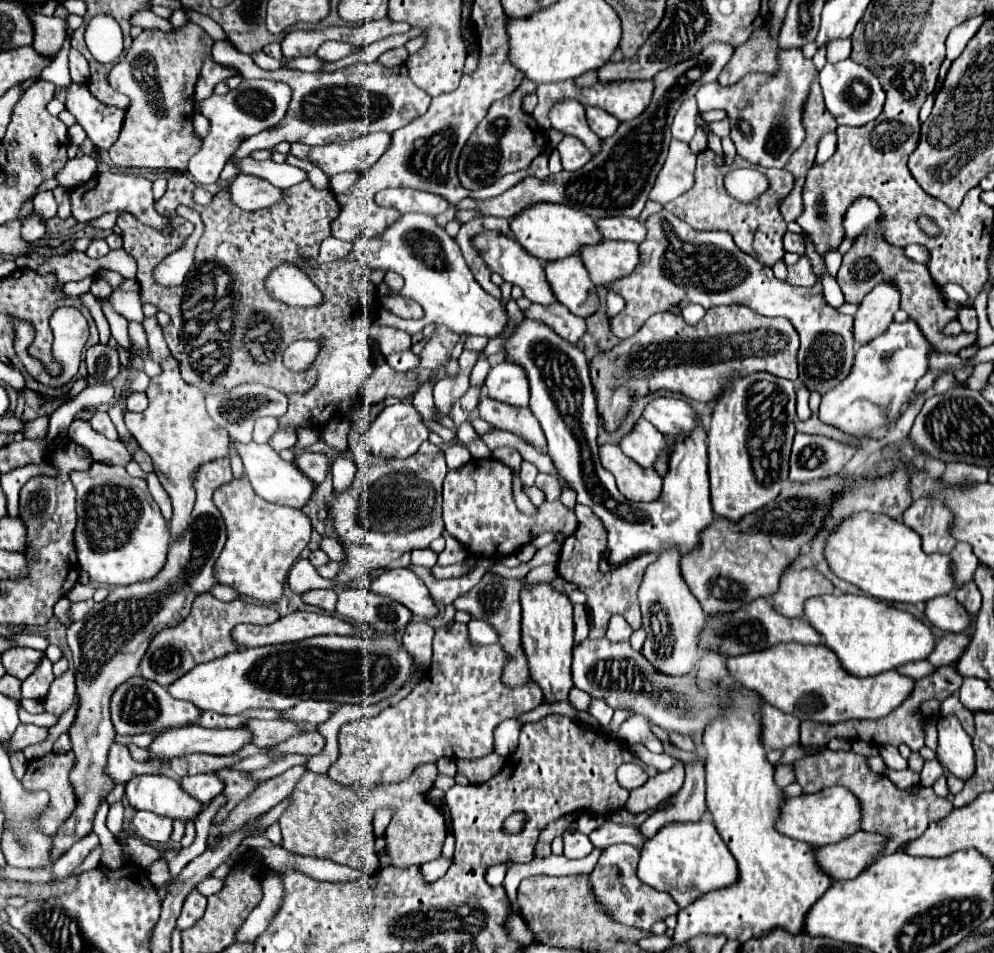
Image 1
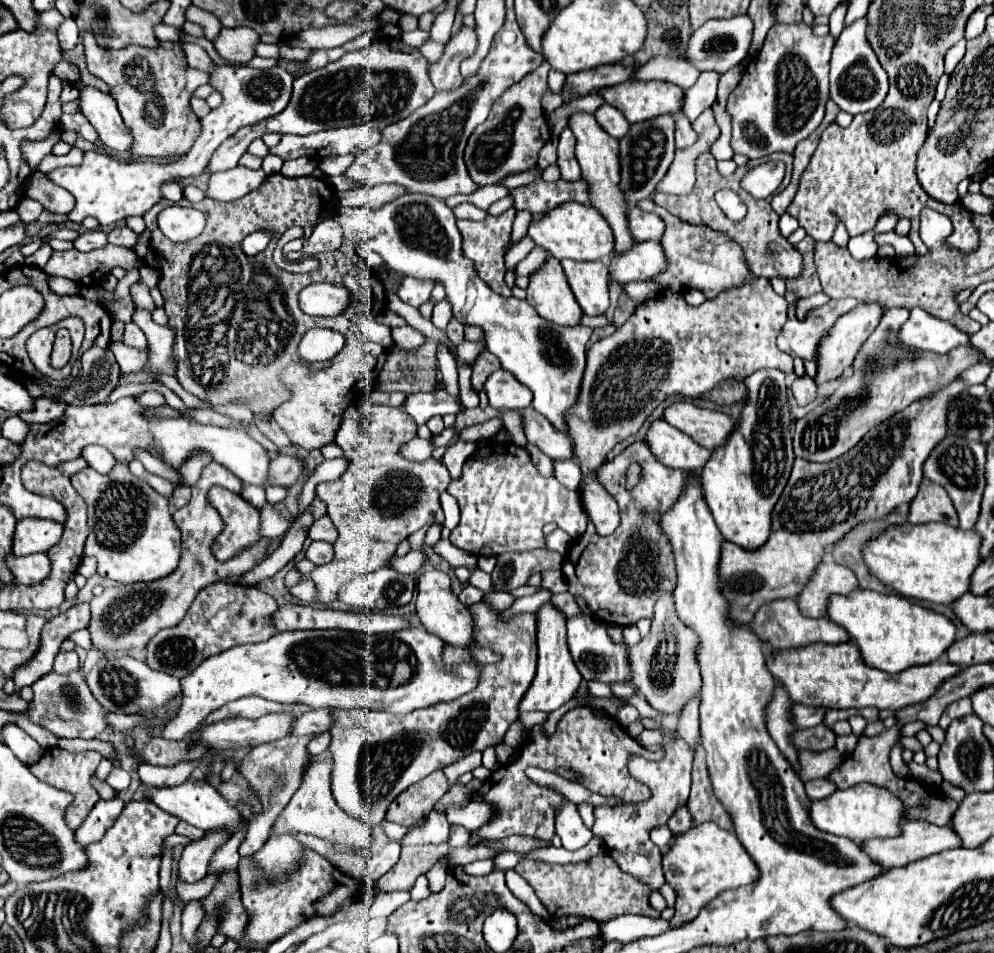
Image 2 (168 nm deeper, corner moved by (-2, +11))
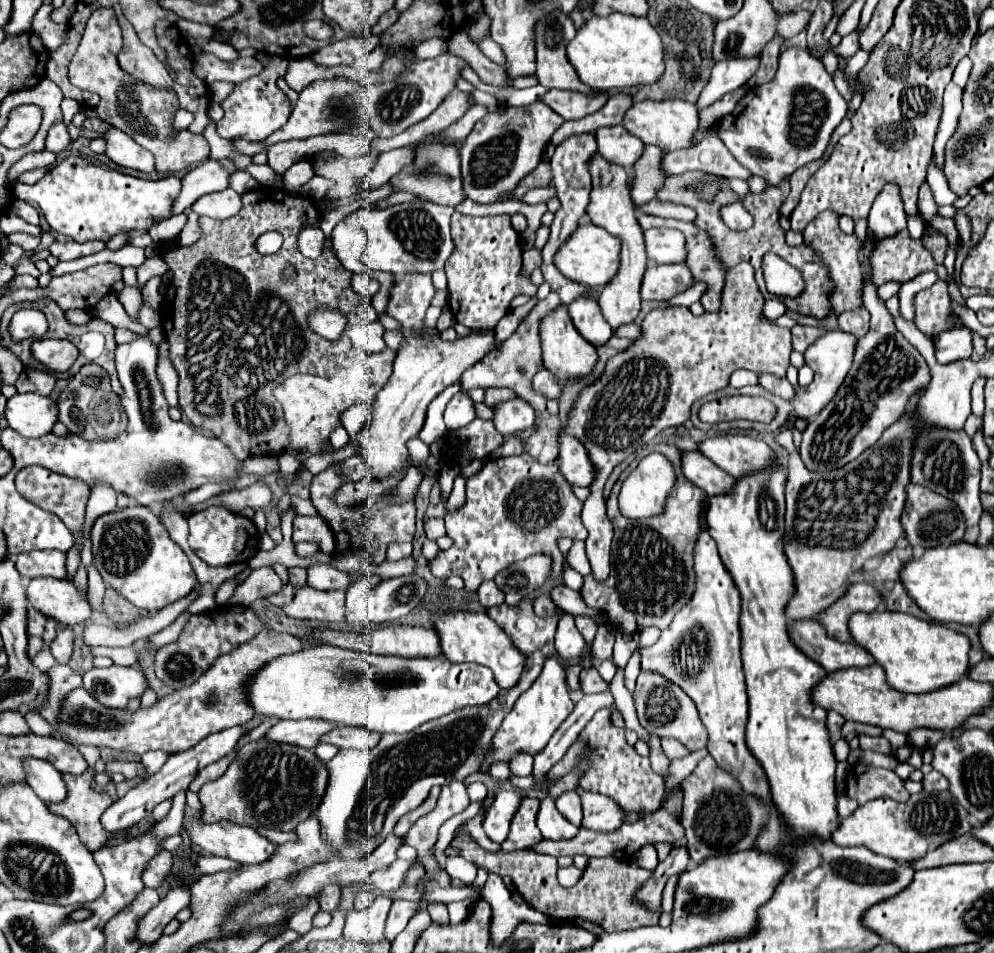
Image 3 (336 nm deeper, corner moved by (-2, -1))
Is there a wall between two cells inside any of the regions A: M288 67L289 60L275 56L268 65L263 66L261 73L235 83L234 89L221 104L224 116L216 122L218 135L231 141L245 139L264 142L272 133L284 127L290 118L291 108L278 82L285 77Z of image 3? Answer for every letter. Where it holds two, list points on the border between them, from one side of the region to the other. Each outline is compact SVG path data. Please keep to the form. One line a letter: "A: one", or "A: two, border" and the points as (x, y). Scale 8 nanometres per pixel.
A: one

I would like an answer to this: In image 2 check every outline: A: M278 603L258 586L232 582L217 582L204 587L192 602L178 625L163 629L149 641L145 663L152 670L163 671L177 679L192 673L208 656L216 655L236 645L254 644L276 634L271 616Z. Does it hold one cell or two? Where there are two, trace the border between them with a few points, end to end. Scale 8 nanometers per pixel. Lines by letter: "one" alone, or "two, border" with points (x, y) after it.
A: one

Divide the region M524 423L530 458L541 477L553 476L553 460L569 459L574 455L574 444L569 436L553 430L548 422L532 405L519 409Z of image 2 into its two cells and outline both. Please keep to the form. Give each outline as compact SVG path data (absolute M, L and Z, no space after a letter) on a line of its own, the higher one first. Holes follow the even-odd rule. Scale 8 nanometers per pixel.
M532 405L519 409L524 423L524 433L531 445L538 447L550 459L569 459L574 455L574 444L569 436L553 430L548 422Z
M530 442L527 443L525 449L528 450L531 461L541 477L549 478L553 476L553 459L550 459L538 447L531 445Z

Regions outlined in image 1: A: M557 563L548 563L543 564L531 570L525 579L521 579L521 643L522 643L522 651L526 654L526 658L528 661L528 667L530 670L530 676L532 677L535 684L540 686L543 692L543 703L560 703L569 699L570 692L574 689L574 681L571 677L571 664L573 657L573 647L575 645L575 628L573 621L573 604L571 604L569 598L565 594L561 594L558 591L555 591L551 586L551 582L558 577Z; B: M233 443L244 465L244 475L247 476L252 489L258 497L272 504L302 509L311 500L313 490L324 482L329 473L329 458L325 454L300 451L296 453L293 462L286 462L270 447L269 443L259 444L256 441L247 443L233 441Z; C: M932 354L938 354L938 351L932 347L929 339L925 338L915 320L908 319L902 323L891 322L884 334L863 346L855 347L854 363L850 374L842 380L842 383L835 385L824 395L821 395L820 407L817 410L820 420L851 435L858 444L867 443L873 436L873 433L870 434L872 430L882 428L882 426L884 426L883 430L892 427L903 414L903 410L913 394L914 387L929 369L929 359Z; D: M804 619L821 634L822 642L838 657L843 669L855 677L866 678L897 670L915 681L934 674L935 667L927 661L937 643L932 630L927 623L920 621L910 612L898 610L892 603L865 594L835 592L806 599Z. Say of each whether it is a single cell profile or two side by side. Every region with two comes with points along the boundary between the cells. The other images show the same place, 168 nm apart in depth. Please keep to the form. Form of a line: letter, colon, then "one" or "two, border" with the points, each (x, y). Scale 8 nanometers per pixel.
A: two, border (525, 578), (529, 586), (542, 582), (550, 583)
B: two, border (293, 462), (310, 480), (317, 484)
C: one
D: two, border (926, 660), (909, 661), (900, 665), (897, 669)

